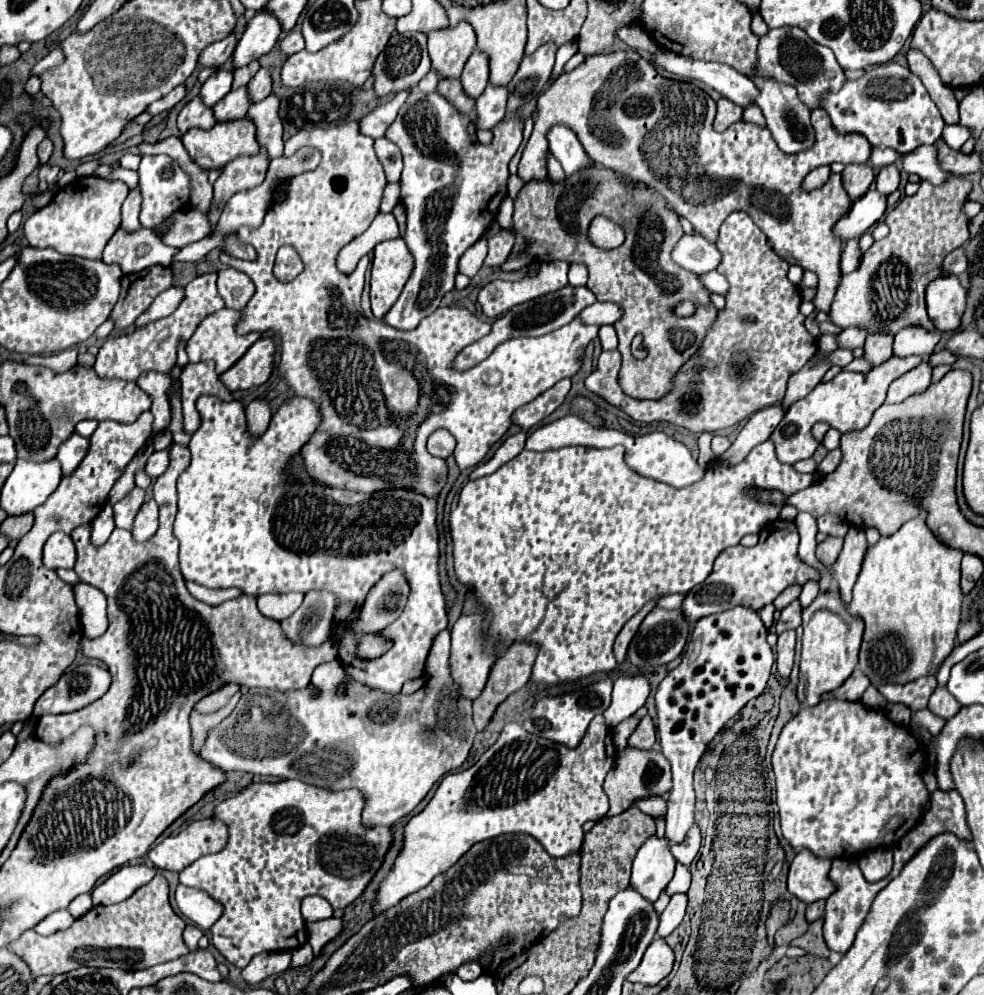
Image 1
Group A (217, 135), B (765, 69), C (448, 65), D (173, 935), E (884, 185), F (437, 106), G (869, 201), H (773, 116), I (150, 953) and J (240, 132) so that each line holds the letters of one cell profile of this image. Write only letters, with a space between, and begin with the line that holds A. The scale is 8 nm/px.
A J
B
C
D I
E
F
G
H

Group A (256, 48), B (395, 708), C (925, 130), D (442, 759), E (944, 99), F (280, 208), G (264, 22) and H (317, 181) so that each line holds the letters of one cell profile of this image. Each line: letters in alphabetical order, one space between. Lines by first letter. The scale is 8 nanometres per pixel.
A G
B D
C
E
F H

